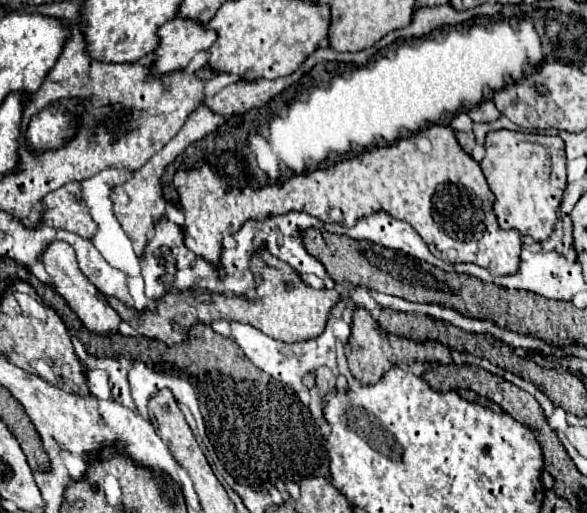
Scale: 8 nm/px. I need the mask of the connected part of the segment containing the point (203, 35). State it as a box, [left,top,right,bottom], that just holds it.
[154,16,218,74]

